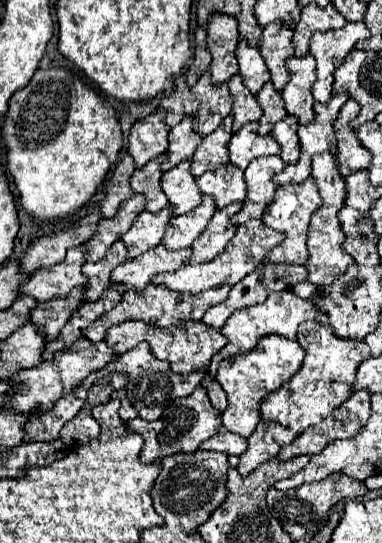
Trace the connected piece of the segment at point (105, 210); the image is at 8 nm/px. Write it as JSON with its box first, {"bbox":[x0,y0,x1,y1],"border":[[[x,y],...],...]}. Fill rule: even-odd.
{"bbox":[100,155,134,219],"border":[[[124,155],[120,163],[116,165],[108,185],[106,185],[106,195],[100,201],[100,215],[102,219],[110,219],[116,215],[116,209],[120,207],[122,201],[132,197],[130,189],[130,175],[134,173],[134,161],[130,155]]]}

